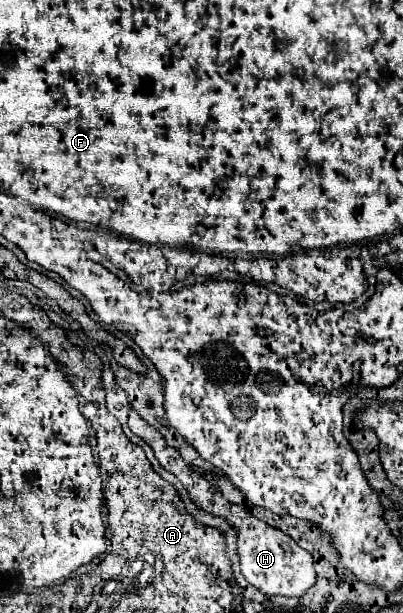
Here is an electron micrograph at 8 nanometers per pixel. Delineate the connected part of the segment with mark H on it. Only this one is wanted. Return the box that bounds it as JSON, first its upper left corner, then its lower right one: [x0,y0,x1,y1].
[129,409,315,597]

